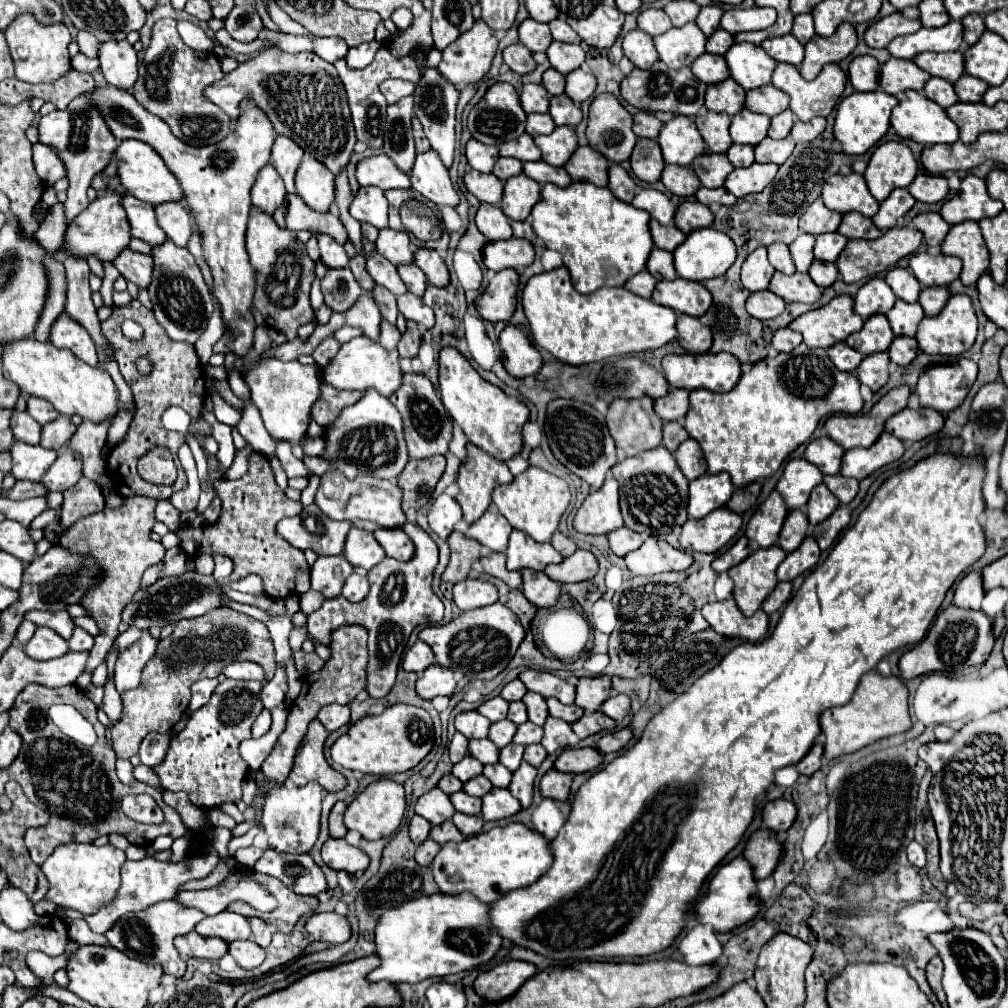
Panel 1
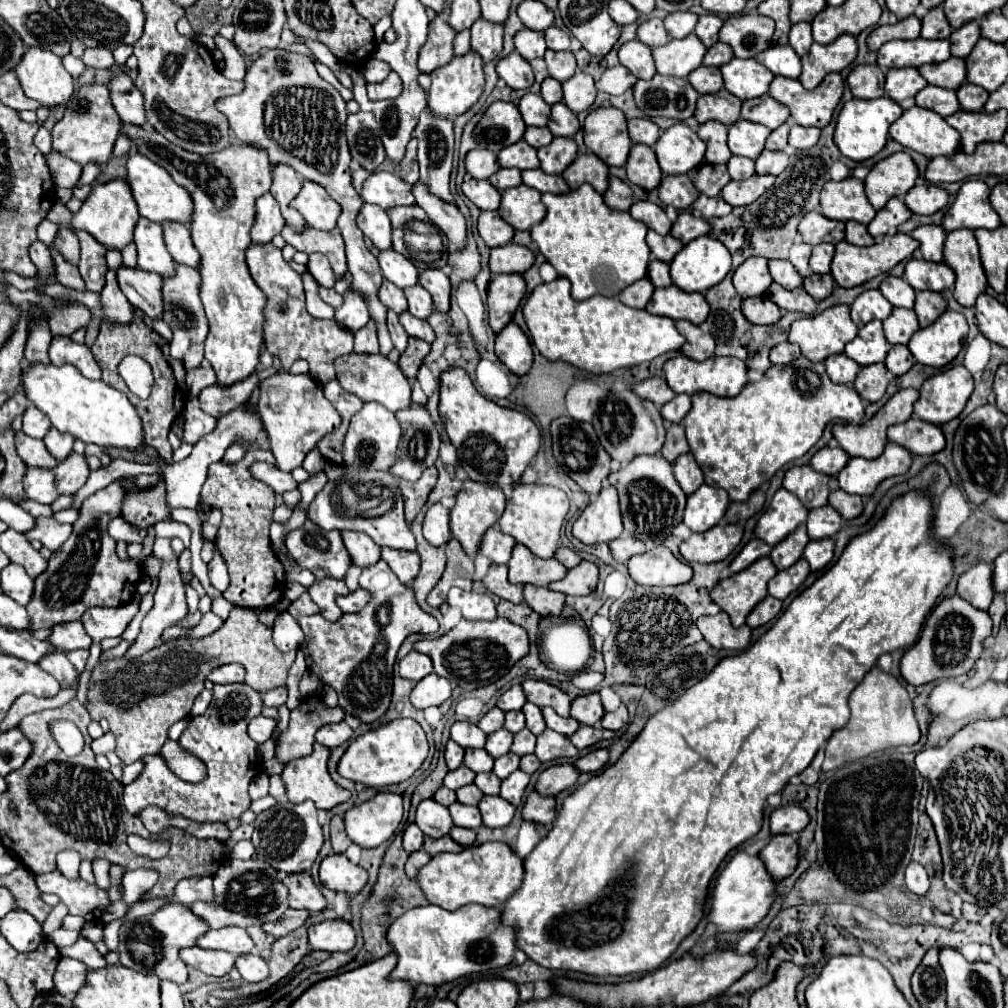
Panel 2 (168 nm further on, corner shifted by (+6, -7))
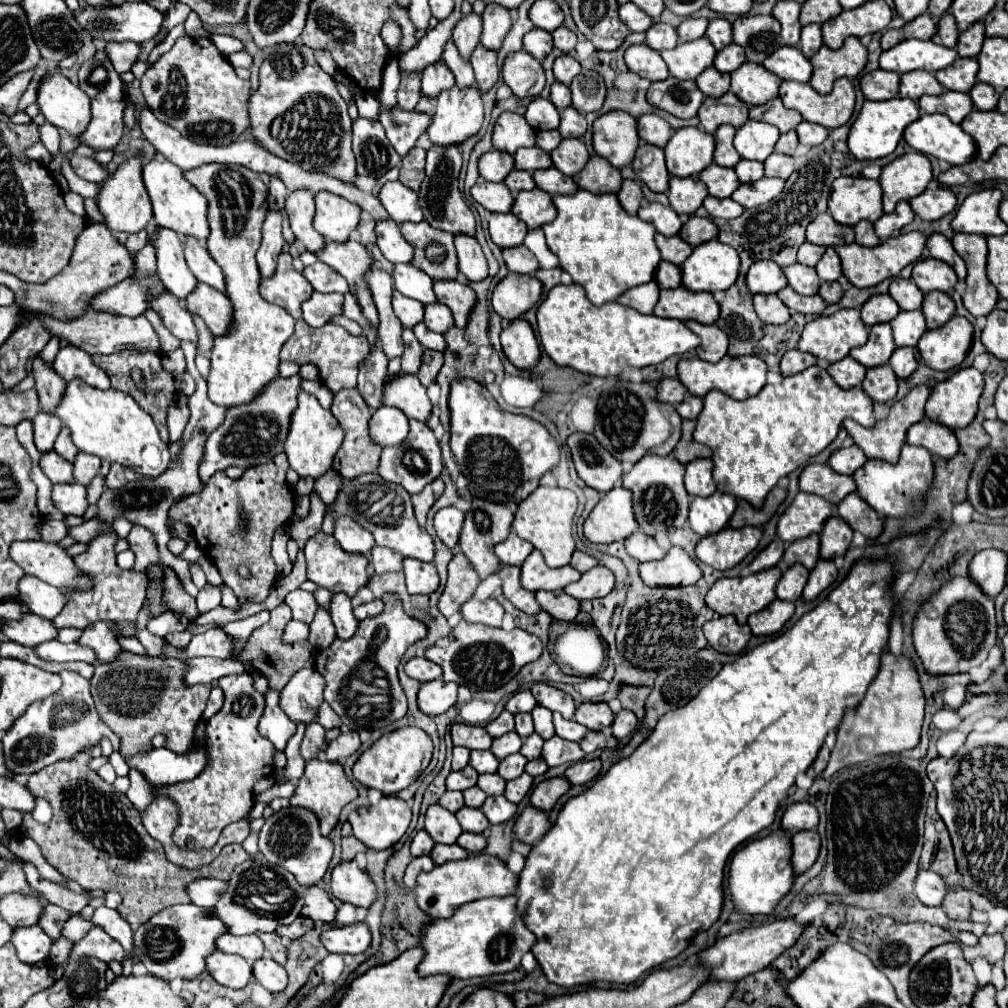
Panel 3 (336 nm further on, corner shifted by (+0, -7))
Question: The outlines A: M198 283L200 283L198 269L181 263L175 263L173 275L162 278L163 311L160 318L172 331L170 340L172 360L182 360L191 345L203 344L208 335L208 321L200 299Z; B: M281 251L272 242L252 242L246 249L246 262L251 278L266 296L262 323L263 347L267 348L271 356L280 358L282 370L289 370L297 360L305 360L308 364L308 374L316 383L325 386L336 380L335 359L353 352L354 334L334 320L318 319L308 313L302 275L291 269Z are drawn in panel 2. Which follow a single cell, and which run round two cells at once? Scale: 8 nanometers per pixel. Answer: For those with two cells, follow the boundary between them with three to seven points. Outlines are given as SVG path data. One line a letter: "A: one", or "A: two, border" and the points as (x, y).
A: one
B: one

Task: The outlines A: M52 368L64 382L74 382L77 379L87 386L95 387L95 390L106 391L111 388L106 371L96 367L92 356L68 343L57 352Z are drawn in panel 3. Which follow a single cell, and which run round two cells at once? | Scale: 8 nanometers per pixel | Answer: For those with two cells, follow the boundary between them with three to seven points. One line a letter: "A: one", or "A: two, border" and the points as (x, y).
A: one

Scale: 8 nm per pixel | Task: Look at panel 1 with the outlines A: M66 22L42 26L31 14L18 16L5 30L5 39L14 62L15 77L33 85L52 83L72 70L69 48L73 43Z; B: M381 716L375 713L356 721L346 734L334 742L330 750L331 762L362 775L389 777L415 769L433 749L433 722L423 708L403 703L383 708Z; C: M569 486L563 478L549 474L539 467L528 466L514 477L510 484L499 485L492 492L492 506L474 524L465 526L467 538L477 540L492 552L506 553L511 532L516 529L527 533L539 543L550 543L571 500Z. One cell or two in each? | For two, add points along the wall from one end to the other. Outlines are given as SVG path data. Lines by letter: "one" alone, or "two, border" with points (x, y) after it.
A: one
B: one
C: two, border (492, 507), (507, 520), (513, 529)

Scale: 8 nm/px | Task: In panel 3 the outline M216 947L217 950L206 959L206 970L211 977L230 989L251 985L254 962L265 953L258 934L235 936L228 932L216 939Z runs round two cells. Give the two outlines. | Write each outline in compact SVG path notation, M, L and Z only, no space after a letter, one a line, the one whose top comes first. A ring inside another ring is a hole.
M228 932L216 939L216 947L223 953L239 955L252 962L263 958L263 953L265 953L263 941L258 934L235 936Z
M216 950L206 959L206 970L220 985L244 989L253 983L254 962L239 955Z

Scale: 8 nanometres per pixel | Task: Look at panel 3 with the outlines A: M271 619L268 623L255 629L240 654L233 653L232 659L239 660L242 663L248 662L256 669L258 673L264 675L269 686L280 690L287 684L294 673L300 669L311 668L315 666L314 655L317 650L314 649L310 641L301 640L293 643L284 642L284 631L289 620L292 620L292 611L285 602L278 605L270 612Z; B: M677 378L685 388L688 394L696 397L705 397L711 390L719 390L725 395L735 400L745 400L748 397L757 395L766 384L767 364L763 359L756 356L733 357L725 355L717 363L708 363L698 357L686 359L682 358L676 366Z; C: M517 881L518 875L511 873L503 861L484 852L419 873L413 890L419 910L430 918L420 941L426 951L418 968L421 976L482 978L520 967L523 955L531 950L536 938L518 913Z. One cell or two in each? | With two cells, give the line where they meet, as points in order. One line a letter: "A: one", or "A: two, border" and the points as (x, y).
A: one
B: one
C: two, border (514, 893), (506, 896), (488, 896), (464, 902), (451, 916), (430, 920)

